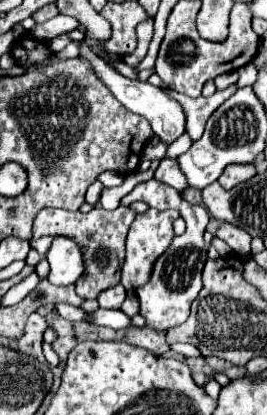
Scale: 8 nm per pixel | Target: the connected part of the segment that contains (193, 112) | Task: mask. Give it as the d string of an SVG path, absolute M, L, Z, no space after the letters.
M232 84L231 87L223 89L223 91L217 90L210 97L187 97L187 95L181 95L181 93L175 93L175 91L169 91L169 89L163 89L169 97L175 97L181 105L183 105L183 111L185 111L185 131L189 133L189 137L193 141L197 141L201 135L203 135L203 129L205 129L205 123L209 119L209 115L212 115L213 109L223 104L231 95L237 91L237 84Z

